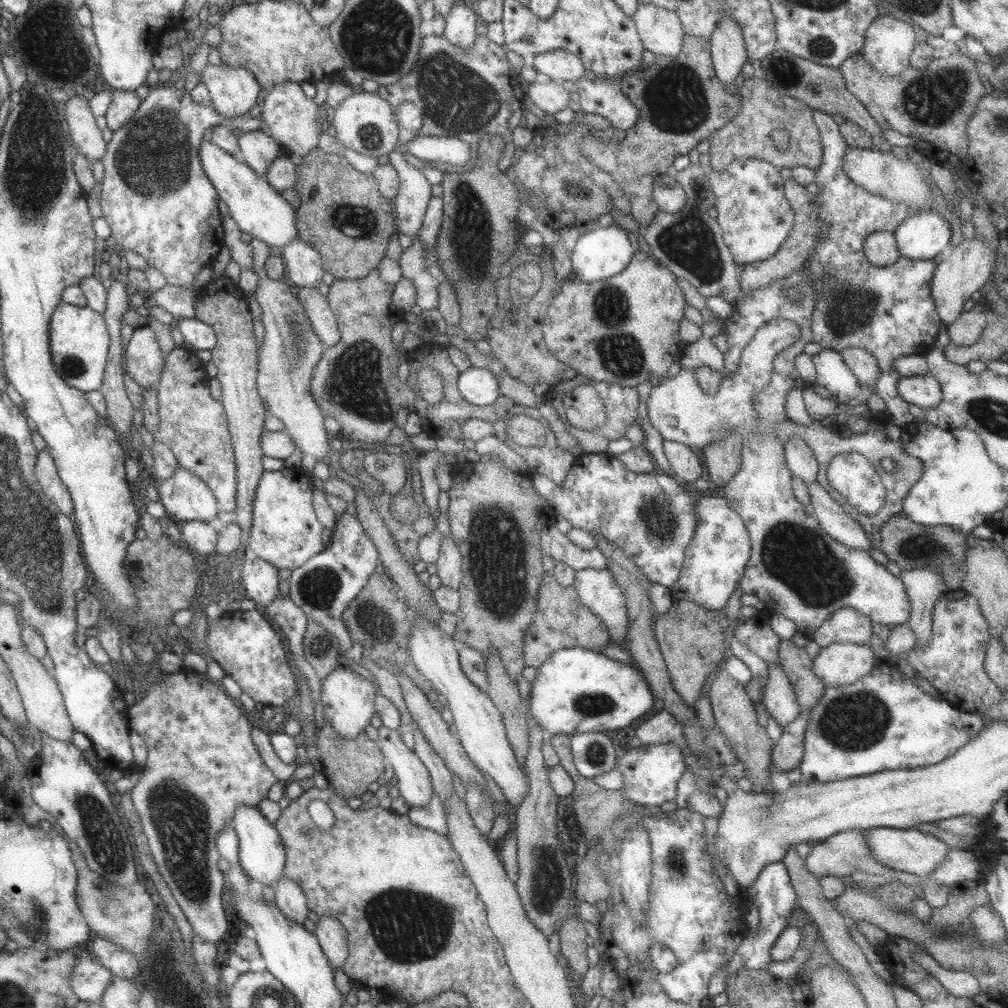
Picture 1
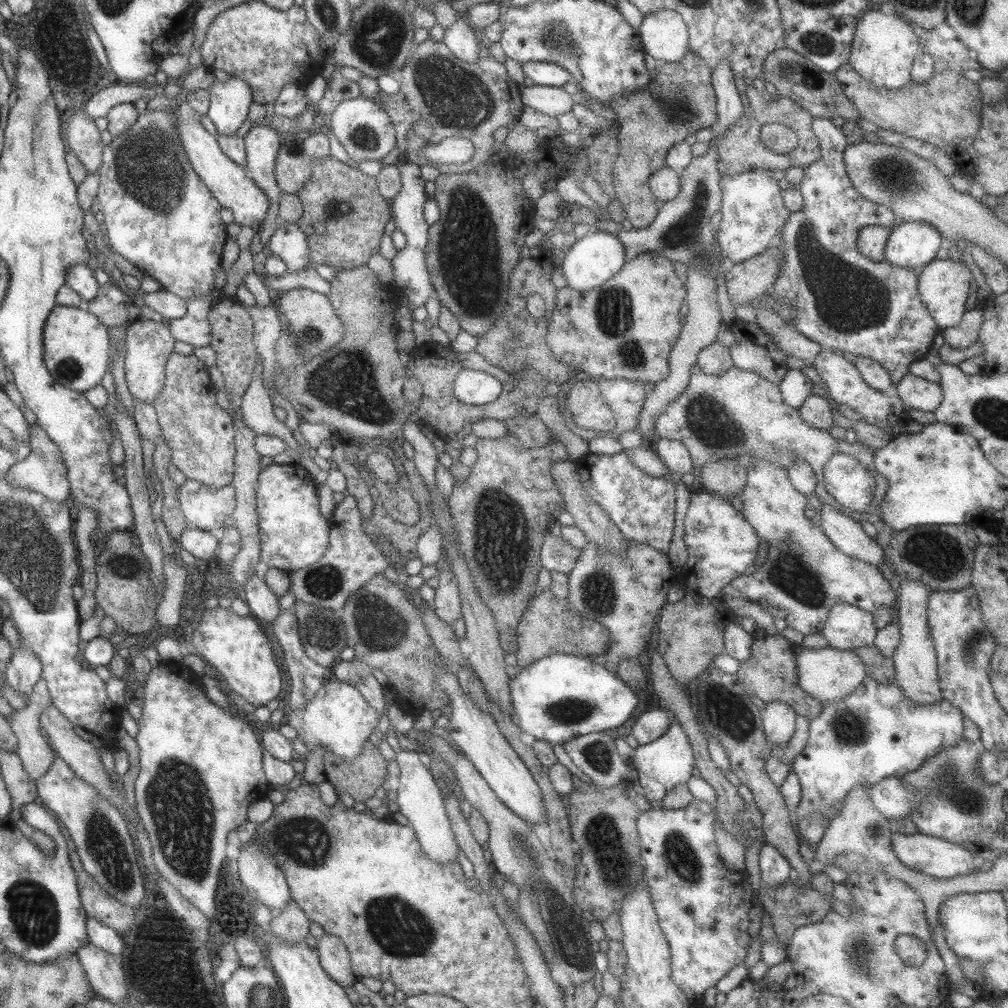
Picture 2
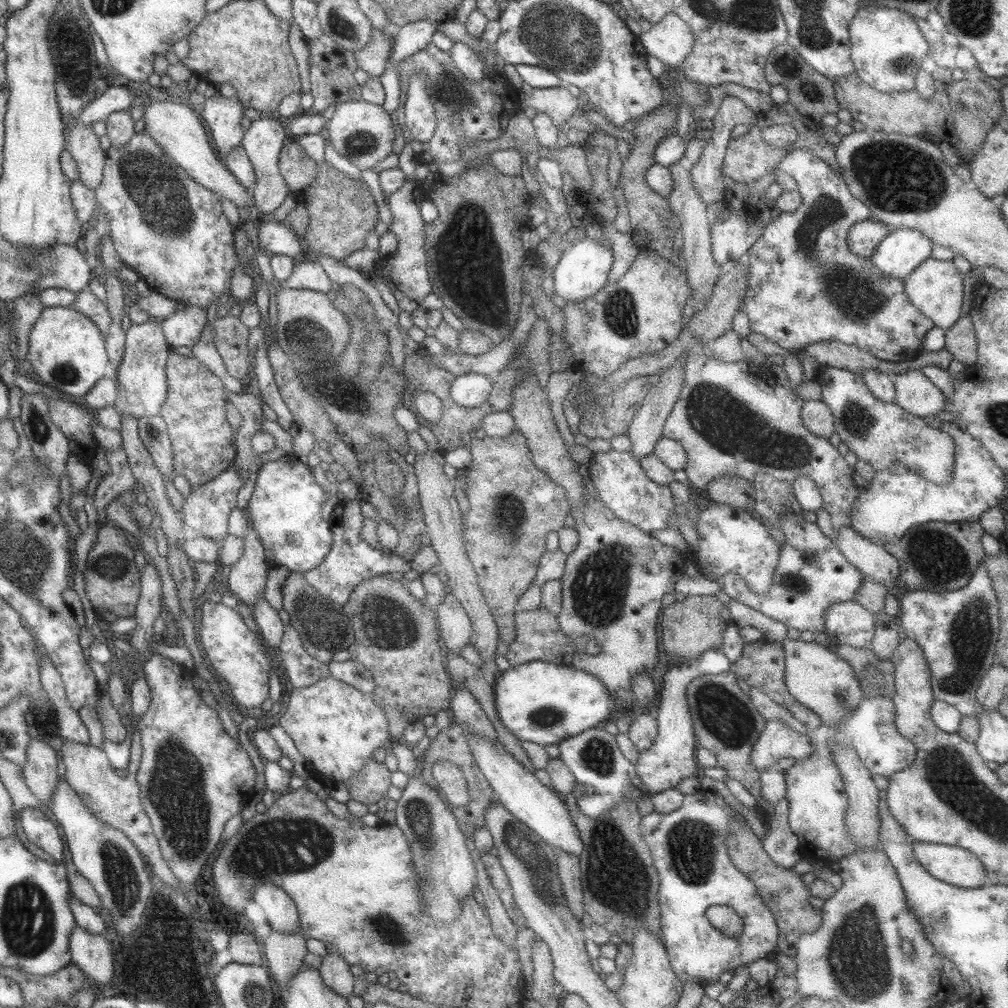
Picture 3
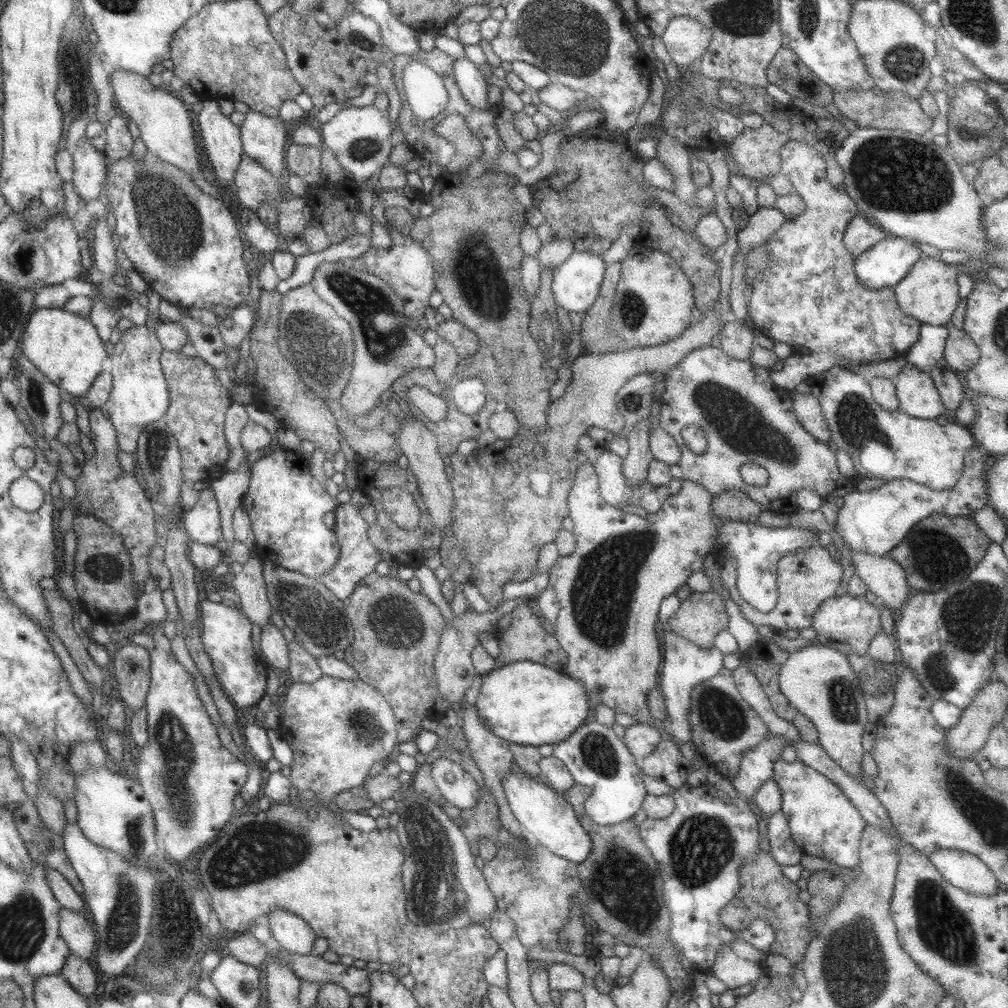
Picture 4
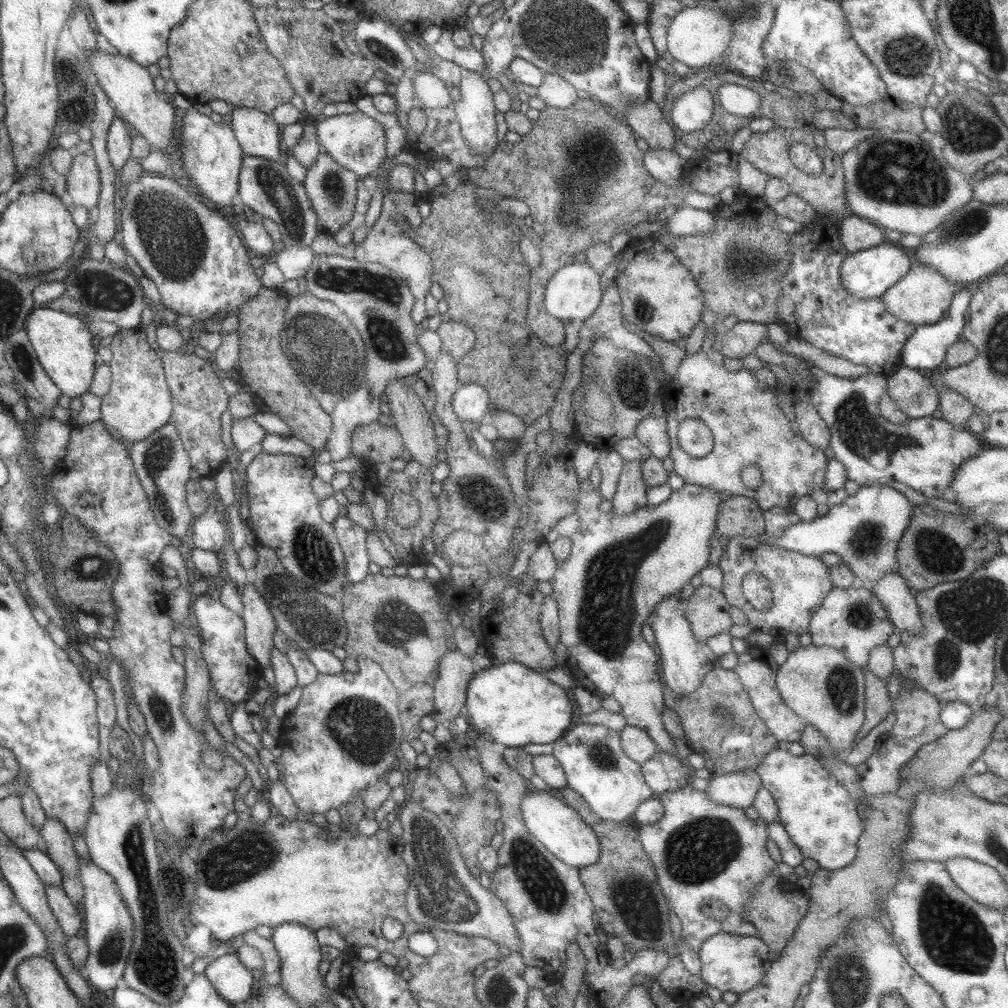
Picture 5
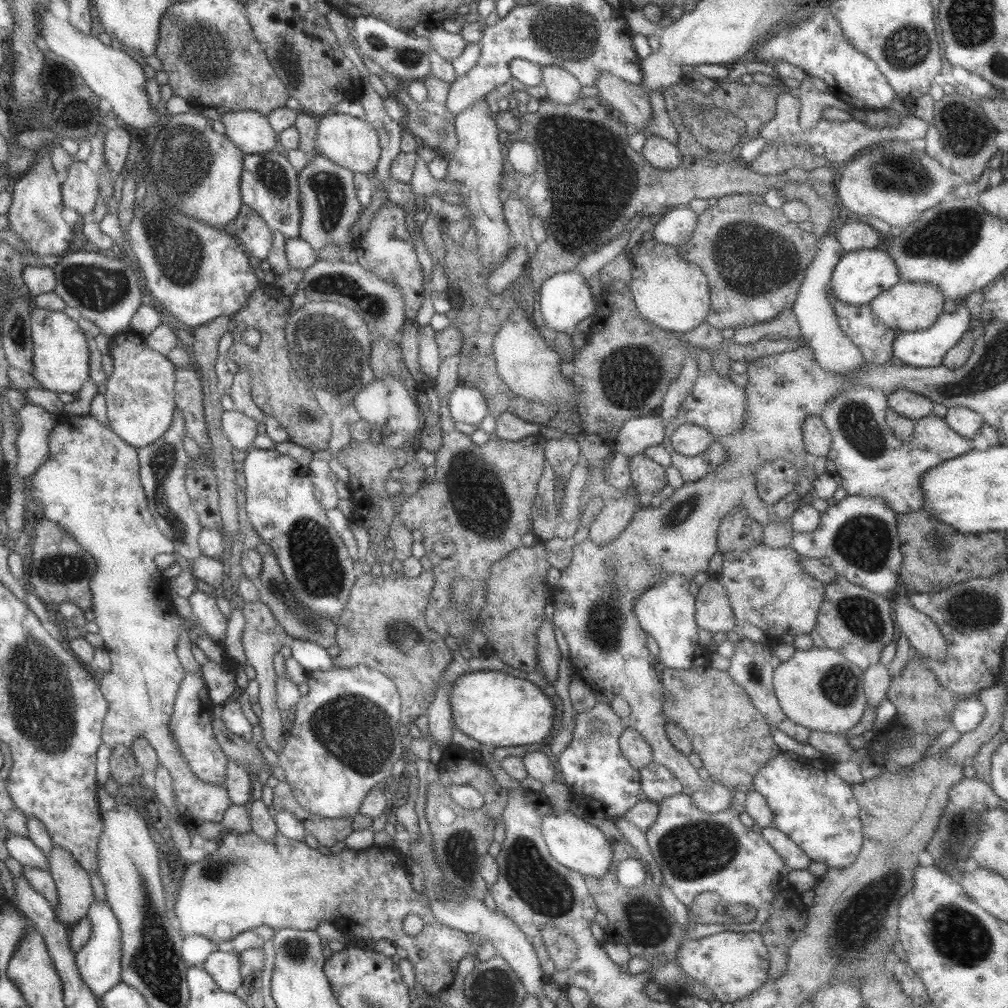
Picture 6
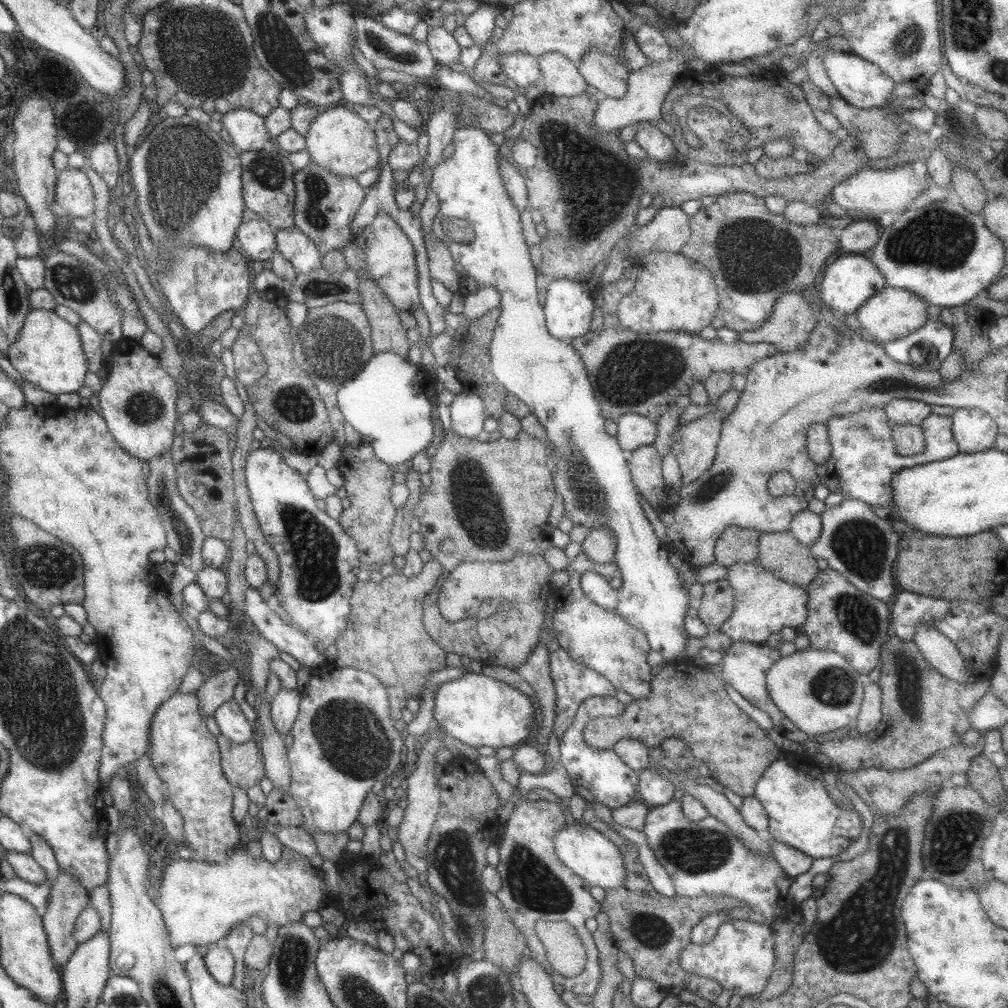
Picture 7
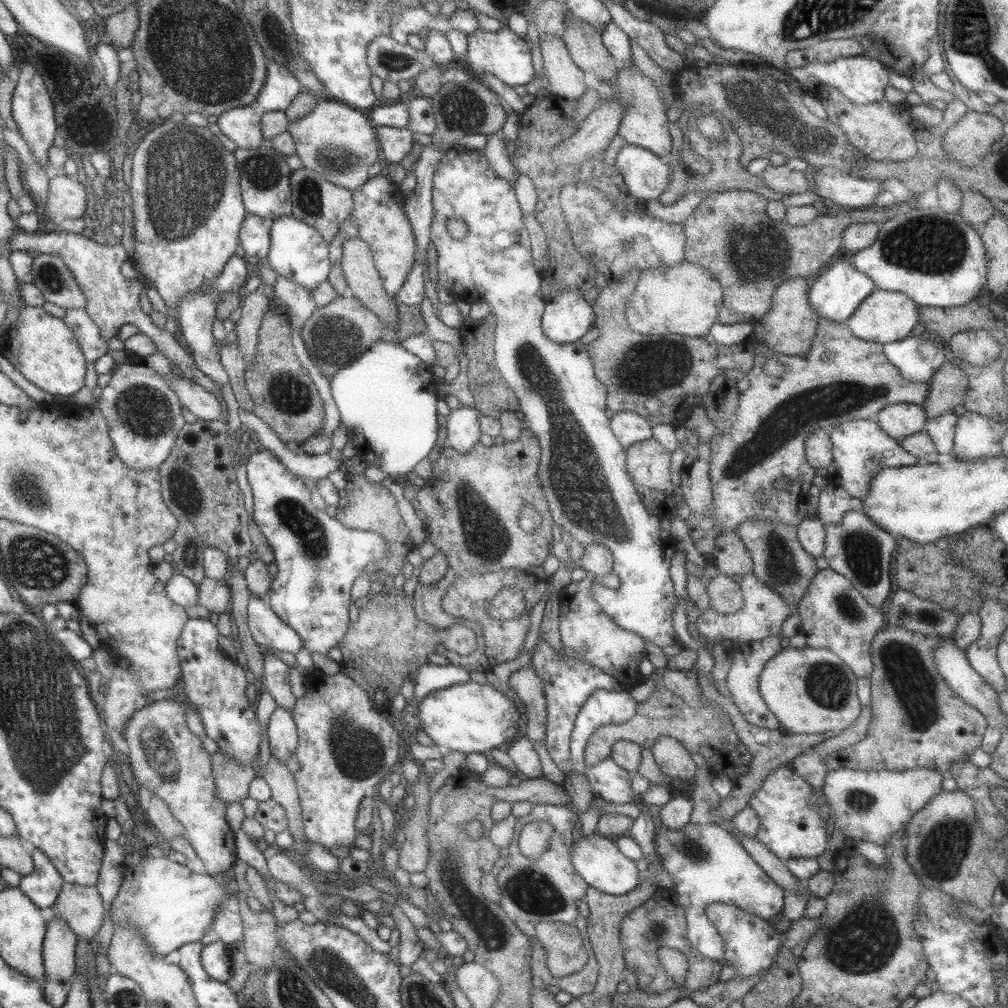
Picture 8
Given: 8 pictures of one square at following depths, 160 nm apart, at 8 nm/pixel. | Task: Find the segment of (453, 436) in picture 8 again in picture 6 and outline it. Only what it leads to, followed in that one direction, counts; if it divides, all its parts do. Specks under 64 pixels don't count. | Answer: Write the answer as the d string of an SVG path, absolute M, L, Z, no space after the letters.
M459 384L448 396L447 409L454 422L478 426L489 413L485 396L479 390Z

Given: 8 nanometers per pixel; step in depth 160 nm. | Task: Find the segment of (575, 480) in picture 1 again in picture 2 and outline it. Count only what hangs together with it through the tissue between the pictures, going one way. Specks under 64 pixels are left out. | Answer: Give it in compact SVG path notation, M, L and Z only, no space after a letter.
M624 451L611 456L588 452L576 459L575 464L583 492L608 514L625 539L667 554L675 518L674 477L654 478L644 474L635 468Z

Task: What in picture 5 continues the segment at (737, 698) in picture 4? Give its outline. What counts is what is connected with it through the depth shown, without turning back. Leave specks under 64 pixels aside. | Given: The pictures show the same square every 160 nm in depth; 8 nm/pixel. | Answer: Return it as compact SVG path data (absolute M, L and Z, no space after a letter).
M715 667L703 676L701 684L692 693L677 694L669 690L667 685L662 687L664 706L674 710L680 718L686 744L691 752L703 757L704 768L711 777L744 770L754 770L761 759L771 750L777 749L778 740L767 730L764 722L757 716L750 703L747 691L743 688L737 673L733 669Z

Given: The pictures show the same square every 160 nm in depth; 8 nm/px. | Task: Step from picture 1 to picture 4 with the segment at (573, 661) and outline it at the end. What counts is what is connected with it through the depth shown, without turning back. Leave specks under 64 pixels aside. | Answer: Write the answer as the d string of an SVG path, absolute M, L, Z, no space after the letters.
M515 661L495 665L482 674L474 703L479 720L495 736L523 746L555 744L565 740L587 718L587 698L582 682L538 662Z

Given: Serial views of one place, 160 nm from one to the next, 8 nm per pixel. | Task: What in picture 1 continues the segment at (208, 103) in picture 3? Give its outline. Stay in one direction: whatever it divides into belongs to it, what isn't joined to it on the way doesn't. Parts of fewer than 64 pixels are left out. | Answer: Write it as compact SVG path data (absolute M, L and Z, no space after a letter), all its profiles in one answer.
M207 63L201 73L200 82L206 86L210 94L211 107L223 118L237 118L248 112L259 96L260 86L254 76L243 67L229 66L227 64L211 65Z

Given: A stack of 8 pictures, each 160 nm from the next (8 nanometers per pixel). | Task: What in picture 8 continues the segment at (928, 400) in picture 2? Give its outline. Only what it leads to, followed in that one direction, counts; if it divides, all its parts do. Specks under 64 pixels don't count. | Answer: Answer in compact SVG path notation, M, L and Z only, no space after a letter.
M898 403L879 410L875 419L889 438L900 441L909 433L919 432L927 420L926 417L923 408L916 404Z

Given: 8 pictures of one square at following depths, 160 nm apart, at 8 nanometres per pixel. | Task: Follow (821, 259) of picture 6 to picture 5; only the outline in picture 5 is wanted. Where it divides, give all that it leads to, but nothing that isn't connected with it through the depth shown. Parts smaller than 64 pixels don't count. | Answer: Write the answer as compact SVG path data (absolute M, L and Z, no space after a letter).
M816 367L811 368L811 374L816 387L810 402L830 430L832 458L847 469L847 481L863 487L895 481L937 499L953 480L955 470L983 447L979 436L931 415L908 419L905 424L887 422L878 410L878 401L886 392L886 377L882 374L869 371L851 379L839 378Z

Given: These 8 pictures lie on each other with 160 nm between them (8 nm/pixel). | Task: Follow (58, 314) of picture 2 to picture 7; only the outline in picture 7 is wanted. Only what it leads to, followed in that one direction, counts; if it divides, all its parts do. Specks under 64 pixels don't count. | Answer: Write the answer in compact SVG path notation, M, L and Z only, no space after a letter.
M30 309L7 359L21 379L55 396L77 393L88 371L76 325L59 318L52 310Z

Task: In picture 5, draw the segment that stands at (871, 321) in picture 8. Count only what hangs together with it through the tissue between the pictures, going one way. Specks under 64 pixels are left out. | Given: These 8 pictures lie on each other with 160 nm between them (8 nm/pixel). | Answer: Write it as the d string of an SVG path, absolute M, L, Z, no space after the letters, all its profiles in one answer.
M913 261L910 269L880 298L882 298L887 312L897 320L915 326L929 325L944 317L952 304L953 295L959 292L962 287L962 285L951 284L932 268Z

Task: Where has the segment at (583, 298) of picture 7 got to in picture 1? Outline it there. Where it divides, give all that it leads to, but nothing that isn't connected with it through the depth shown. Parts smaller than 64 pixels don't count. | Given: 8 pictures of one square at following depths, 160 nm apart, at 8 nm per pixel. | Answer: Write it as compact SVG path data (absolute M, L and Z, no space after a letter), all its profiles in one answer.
M617 224L607 227L589 226L580 231L571 251L571 272L581 282L595 282L619 274L631 260L633 249L625 231Z

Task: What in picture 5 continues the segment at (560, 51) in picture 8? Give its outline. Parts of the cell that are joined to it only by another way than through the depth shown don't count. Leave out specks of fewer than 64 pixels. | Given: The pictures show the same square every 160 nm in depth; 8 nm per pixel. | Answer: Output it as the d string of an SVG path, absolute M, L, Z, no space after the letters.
M544 73L536 96L547 106L564 109L578 99L576 91L576 88L558 74Z

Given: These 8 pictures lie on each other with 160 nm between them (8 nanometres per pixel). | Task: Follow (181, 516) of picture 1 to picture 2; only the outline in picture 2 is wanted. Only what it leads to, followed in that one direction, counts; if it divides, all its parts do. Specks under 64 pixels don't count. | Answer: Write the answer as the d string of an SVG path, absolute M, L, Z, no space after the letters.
M186 479L175 491L187 525L199 530L210 531L224 525L223 520L231 516L236 505L231 484L217 490Z

